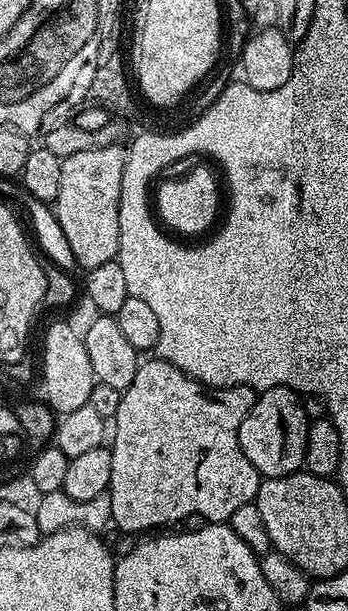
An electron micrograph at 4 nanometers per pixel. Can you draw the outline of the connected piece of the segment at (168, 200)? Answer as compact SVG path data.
M207 148L193 149L182 155L194 159L196 169L180 181L174 179L160 179L155 171L148 177L147 183L141 183L141 203L147 208L148 221L152 226L167 234L177 241L180 246L188 247L195 243L213 244L228 230L228 221L231 220L233 209L220 209L220 203L216 203L216 191L214 181L210 177L210 169L202 169L208 163L210 151Z

